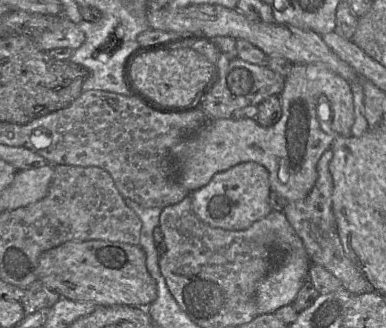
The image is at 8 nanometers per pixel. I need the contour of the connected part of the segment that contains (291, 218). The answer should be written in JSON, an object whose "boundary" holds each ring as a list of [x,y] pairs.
{"boundary":[[[330,149],[322,154],[317,163],[318,177],[310,193],[301,200],[287,203],[283,212],[298,236],[302,239],[311,263],[321,265],[331,272],[341,281],[342,287],[352,295],[360,295],[369,292],[369,284],[358,268],[346,256],[337,231],[337,223],[332,210],[333,178],[329,170],[329,164],[332,158],[333,152]]]}

